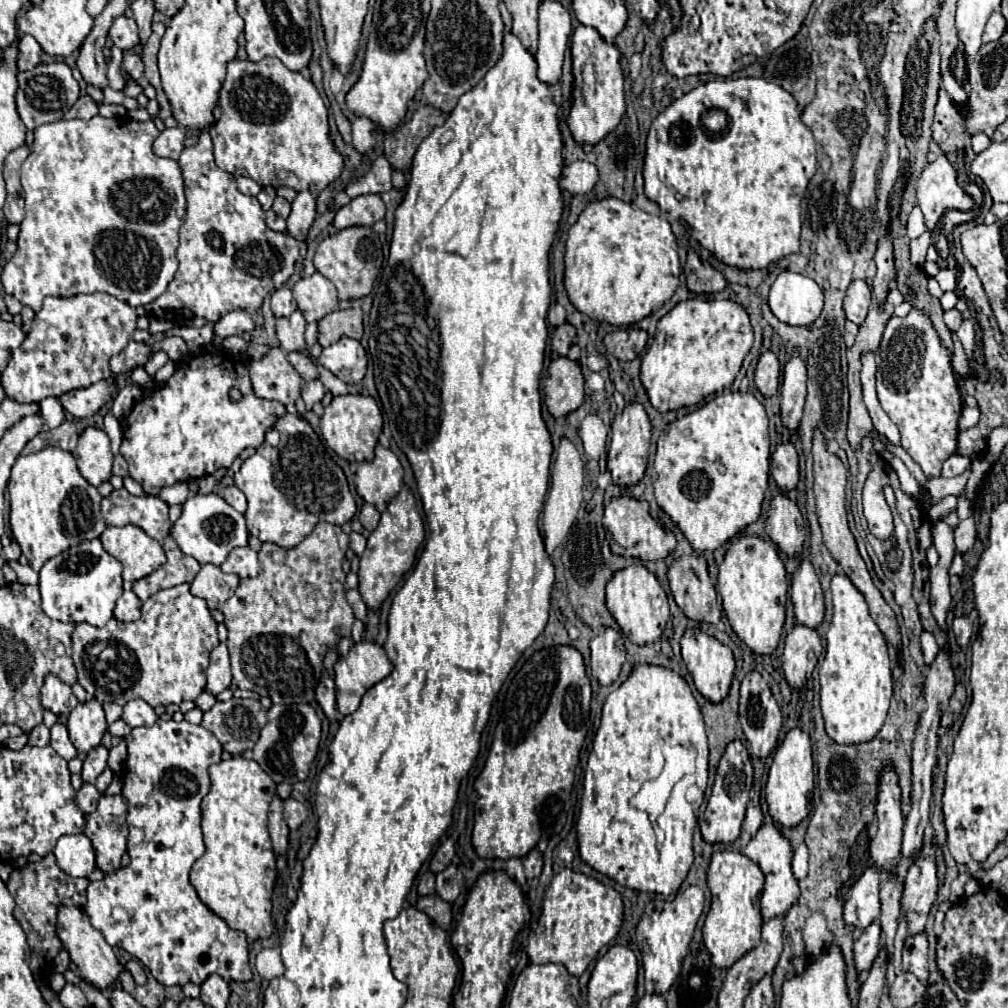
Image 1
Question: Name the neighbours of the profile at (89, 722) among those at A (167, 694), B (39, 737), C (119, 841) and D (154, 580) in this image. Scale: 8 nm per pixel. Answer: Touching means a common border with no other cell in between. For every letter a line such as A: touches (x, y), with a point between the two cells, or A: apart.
A: touches (97, 699)
B: apart
C: apart
D: apart

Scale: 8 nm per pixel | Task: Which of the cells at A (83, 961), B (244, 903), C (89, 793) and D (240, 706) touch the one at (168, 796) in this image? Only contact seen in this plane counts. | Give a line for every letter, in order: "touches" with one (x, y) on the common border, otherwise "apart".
A: touches (97, 928)
B: touches (203, 854)
C: apart
D: touches (213, 734)

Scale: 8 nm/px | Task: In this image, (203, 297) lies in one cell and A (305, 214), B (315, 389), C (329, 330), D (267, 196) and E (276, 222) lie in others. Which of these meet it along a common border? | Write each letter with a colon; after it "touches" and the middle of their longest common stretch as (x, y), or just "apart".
A: touches (294, 237)
B: apart
C: apart
D: touches (260, 204)
E: touches (269, 226)

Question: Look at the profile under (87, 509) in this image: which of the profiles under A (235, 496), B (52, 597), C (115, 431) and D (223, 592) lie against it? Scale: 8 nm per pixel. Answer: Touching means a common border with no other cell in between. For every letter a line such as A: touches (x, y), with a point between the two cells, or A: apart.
A: apart
B: touches (65, 550)
C: apart
D: apart

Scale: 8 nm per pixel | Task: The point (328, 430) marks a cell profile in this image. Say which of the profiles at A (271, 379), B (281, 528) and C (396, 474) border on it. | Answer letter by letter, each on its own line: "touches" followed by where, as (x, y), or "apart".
A: apart
B: touches (325, 444)
C: touches (372, 458)

